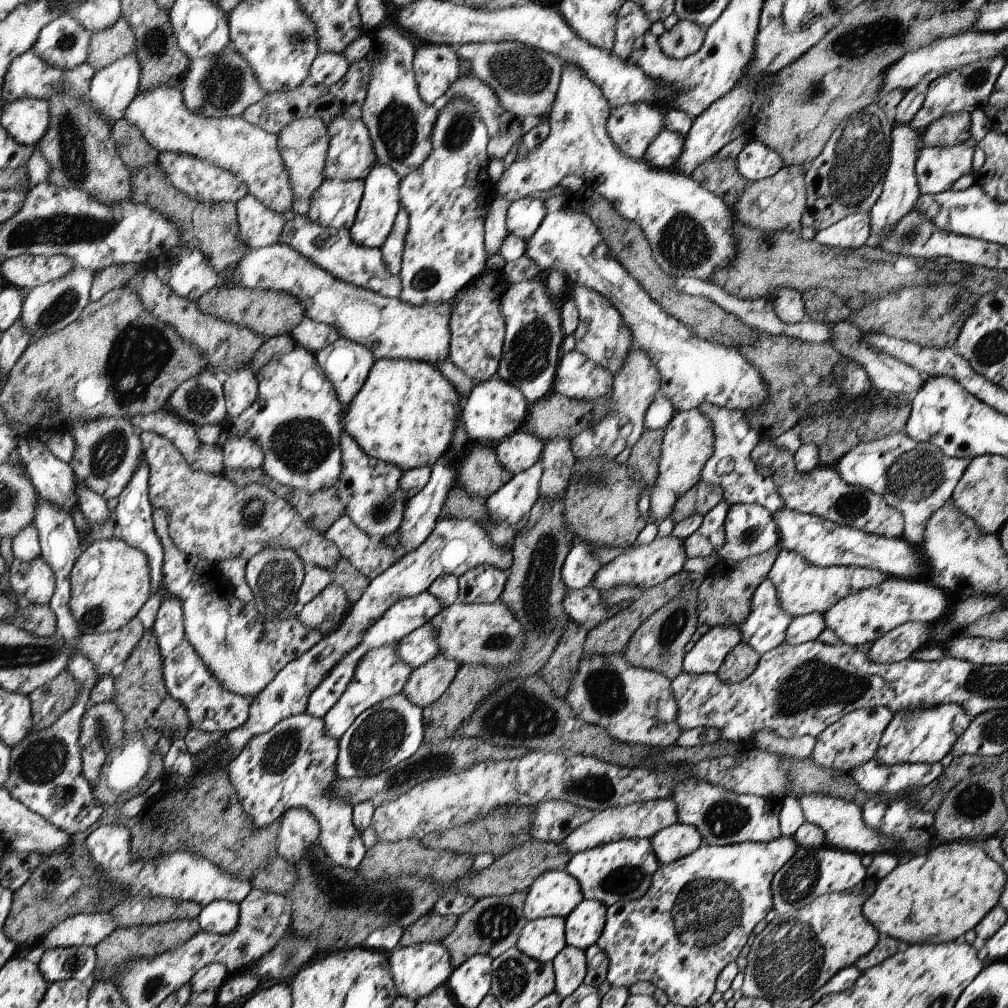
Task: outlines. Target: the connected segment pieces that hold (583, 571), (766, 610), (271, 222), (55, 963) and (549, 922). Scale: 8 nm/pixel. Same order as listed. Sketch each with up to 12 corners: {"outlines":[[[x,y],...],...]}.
{"outlines":[[[594,543],[572,544],[561,569],[568,590],[592,585],[602,567]],[[771,581],[756,588],[735,626],[760,657],[785,640],[794,617],[779,608]],[[250,194],[236,203],[238,242],[279,242],[286,222]],[[95,948],[48,949],[39,962],[48,983],[95,983]],[[561,917],[528,921],[515,945],[553,961],[566,946]]]}

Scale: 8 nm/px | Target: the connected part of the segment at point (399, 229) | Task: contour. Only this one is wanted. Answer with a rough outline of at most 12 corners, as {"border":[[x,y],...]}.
{"border":[[401,209],[381,256],[388,272],[401,271],[409,217]]}

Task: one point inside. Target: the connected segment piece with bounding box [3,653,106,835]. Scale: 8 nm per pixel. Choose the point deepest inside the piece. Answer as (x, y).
(47, 774)

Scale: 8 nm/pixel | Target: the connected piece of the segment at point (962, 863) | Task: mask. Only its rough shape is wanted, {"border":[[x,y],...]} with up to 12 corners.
{"border":[[937,841],[877,880],[862,915],[910,945],[960,940],[1006,874]]}

